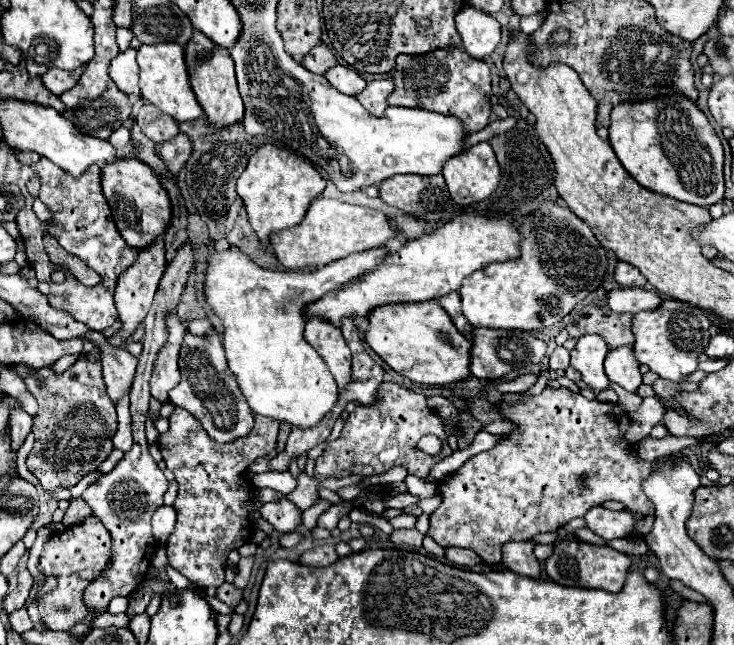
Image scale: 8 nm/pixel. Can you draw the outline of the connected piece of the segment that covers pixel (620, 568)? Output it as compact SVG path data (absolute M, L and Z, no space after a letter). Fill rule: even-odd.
M572 539L554 545L554 555L544 563L544 571L552 581L560 585L584 585L584 587L598 587L598 589L618 593L626 581L630 565L632 561L628 555L608 545L592 545L580 539Z

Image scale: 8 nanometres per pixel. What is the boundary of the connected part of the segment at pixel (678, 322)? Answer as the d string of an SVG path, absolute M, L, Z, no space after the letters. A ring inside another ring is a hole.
M666 299L662 301L662 307L654 311L636 313L632 325L632 331L636 335L636 359L648 365L650 371L658 373L662 379L684 383L684 379L698 369L698 355L704 353L710 341L708 327L710 321L702 309L690 307L690 303L682 303L678 299Z

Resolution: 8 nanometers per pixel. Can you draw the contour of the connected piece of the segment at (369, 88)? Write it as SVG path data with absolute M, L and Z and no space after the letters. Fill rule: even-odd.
M392 79L370 81L366 85L366 89L356 95L356 99L362 103L362 107L368 113L374 113L376 117L382 117L384 115L384 109L388 107L386 97L392 93L392 89L394 89L394 81Z

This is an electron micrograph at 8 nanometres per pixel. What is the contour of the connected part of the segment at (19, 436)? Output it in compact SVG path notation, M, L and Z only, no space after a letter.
M22 409L22 411L14 411L12 419L10 419L12 427L10 427L10 447L12 447L12 453L18 453L20 445L24 443L24 439L28 437L30 429L32 429L32 417Z

